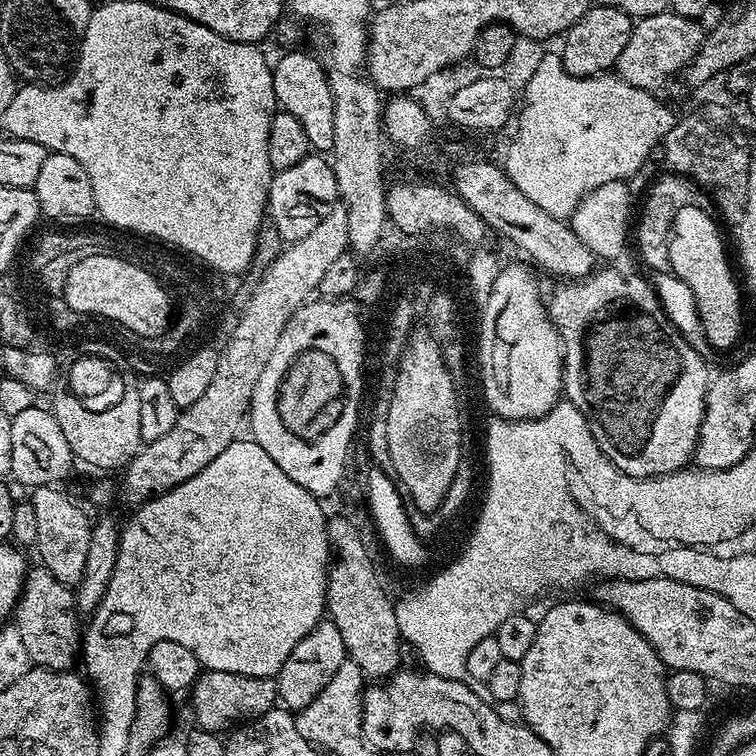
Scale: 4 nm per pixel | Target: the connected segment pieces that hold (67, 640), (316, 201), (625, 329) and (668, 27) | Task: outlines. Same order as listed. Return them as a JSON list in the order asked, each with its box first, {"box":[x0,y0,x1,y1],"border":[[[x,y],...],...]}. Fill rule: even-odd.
[{"box":[14,566,82,672],"border":[[[36,566],[25,575],[24,590],[16,601],[14,613],[14,623],[18,634],[22,634],[22,643],[26,645],[26,650],[30,654],[33,665],[48,668],[52,672],[66,672],[73,667],[72,663],[77,663],[78,653],[82,648],[82,620],[76,611],[76,597],[73,589],[67,584],[58,582],[50,570],[43,566]]]},{"box":[266,154,337,242],"border":[[[310,154],[302,158],[298,166],[290,166],[290,170],[282,170],[273,175],[266,212],[280,237],[285,242],[291,242],[306,238],[306,234],[310,234],[310,230],[322,222],[324,215],[337,200],[336,175],[331,163],[323,155]]]},{"box":[547,266,710,480],"border":[[[604,266],[604,269],[601,267],[582,280],[557,283],[560,285],[553,290],[552,297],[550,295],[547,297],[548,317],[552,319],[552,324],[556,327],[556,333],[560,339],[560,355],[564,357],[562,392],[567,403],[573,404],[586,418],[598,446],[606,454],[606,458],[614,462],[618,470],[643,480],[651,476],[670,476],[673,472],[681,471],[687,465],[684,463],[687,460],[689,463],[695,457],[698,434],[704,421],[704,399],[708,393],[710,372],[704,369],[705,357],[700,355],[698,350],[694,350],[694,346],[686,342],[683,334],[668,320],[651,283],[647,279],[643,280],[642,277],[635,276],[632,272],[619,272],[618,269],[612,267],[616,266]]]},{"box":[615,11,706,90],"border":[[[672,11],[636,20],[622,54],[618,54],[615,75],[635,88],[660,90],[656,88],[662,87],[675,72],[676,75],[683,73],[694,54],[699,52],[700,44],[706,35],[705,29],[702,30],[699,26],[697,21],[680,17]]]}]

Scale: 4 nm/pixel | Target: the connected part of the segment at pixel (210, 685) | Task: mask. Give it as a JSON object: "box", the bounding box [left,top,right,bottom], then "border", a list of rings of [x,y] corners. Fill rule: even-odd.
{"box":[190,671,279,734],"border":[[[203,671],[190,690],[191,696],[197,725],[203,731],[217,734],[256,719],[279,703],[275,677],[232,674],[229,671]]]}

